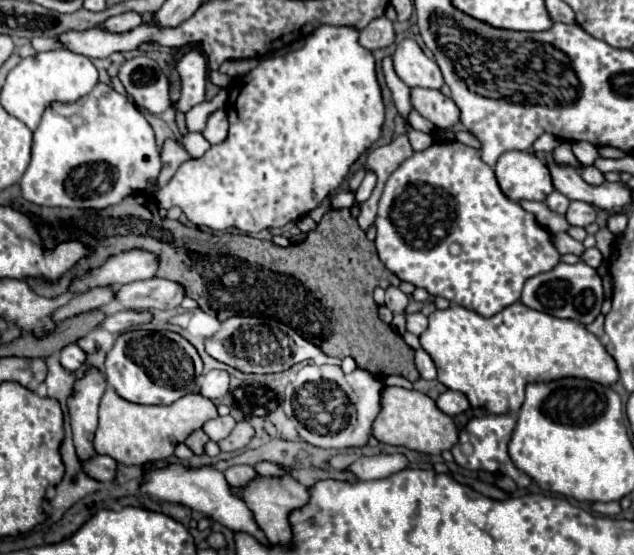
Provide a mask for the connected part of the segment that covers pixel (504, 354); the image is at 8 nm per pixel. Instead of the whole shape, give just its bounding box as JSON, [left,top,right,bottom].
[420,302,618,416]

